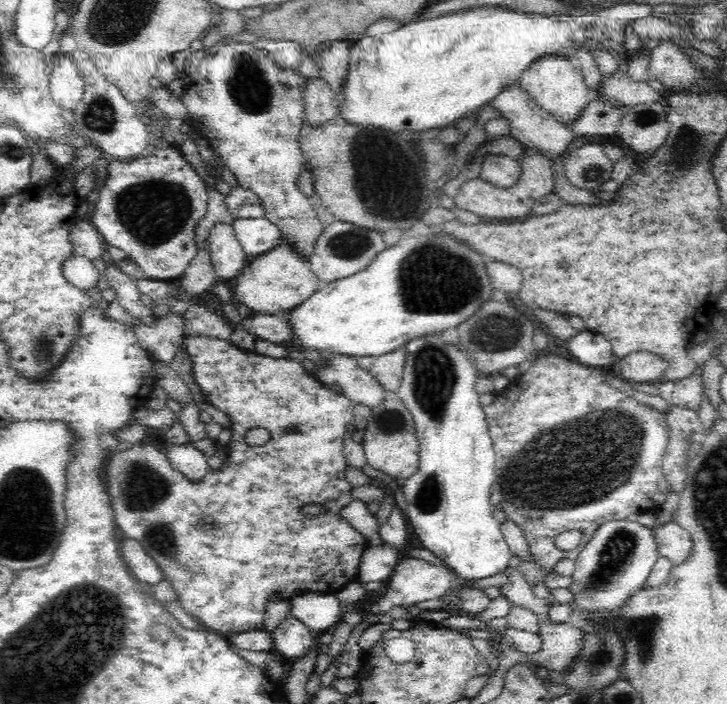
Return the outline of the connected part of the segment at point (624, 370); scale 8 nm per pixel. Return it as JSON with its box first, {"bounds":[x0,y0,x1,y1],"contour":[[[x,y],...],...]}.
{"bounds":[613,351,670,382],"contour":[[[638,351],[618,359],[613,370],[616,375],[628,382],[652,382],[660,378],[664,370],[670,366],[662,357]]]}

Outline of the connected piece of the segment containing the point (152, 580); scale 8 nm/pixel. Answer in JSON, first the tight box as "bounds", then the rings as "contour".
{"bounds":[120,539,165,586],"contour":[[[133,539],[122,542],[120,554],[129,572],[140,584],[157,586],[165,577],[154,559]]]}

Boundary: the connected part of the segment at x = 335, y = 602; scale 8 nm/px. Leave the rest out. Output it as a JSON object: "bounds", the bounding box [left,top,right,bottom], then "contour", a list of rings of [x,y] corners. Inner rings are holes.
{"bounds":[290,592,342,634],"contour":[[[306,592],[290,600],[291,613],[310,627],[314,634],[332,629],[342,620],[339,599],[335,594]]]}

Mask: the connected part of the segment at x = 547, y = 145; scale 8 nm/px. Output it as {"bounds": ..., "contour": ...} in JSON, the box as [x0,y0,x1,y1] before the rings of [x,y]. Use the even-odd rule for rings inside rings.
{"bounds":[491,82,576,162],"contour":[[[518,82],[506,85],[504,90],[492,100],[491,104],[509,122],[508,133],[516,140],[519,140],[524,148],[538,149],[542,155],[550,157],[549,162],[563,154],[576,136],[572,129],[569,129],[566,125],[560,123],[556,117],[539,108],[534,103],[534,100],[526,92],[522,91],[522,87]]]}

